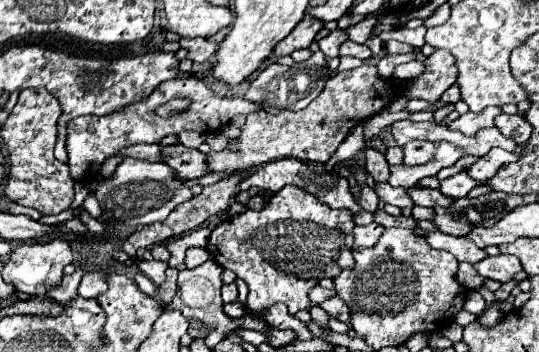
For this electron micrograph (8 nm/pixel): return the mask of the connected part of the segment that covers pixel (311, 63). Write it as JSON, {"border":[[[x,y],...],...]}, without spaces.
{"border":[[[320,51],[312,53],[312,57],[308,61],[294,63],[292,67],[284,67],[280,63],[270,63],[250,83],[244,99],[254,101],[266,113],[278,113],[278,111],[284,111],[284,109],[300,111],[300,109],[308,107],[318,97],[318,93],[324,89],[324,83],[328,81],[328,77],[330,77],[330,71],[328,71],[328,65],[326,65],[326,57]]]}

